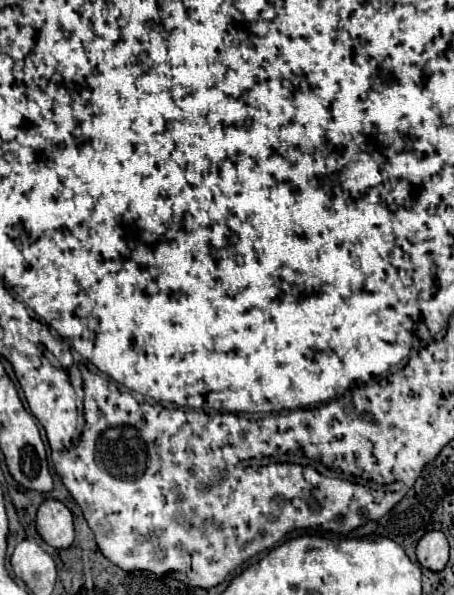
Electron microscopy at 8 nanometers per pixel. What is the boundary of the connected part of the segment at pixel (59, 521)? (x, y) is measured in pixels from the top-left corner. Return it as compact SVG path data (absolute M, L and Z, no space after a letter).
M46 498L36 516L36 530L54 548L68 548L74 540L72 512L58 500Z

